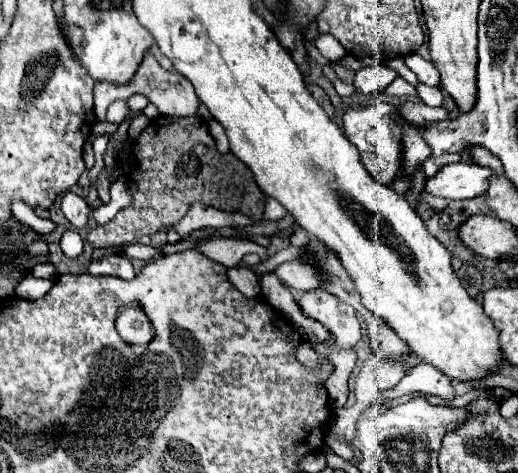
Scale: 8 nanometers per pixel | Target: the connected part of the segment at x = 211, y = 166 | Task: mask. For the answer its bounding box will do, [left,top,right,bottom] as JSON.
[88,116,266,248]

